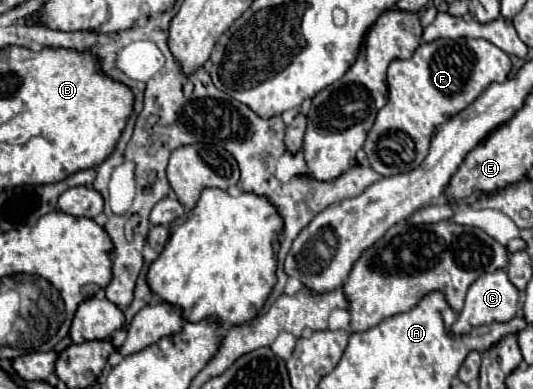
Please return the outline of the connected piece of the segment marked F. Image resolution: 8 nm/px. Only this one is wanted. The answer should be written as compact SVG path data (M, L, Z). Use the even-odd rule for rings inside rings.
M481 38L423 42L409 60L393 60L387 70L389 102L377 114L371 136L363 146L371 168L381 176L417 168L429 152L433 130L473 104L493 82L505 82L509 72L509 56Z

